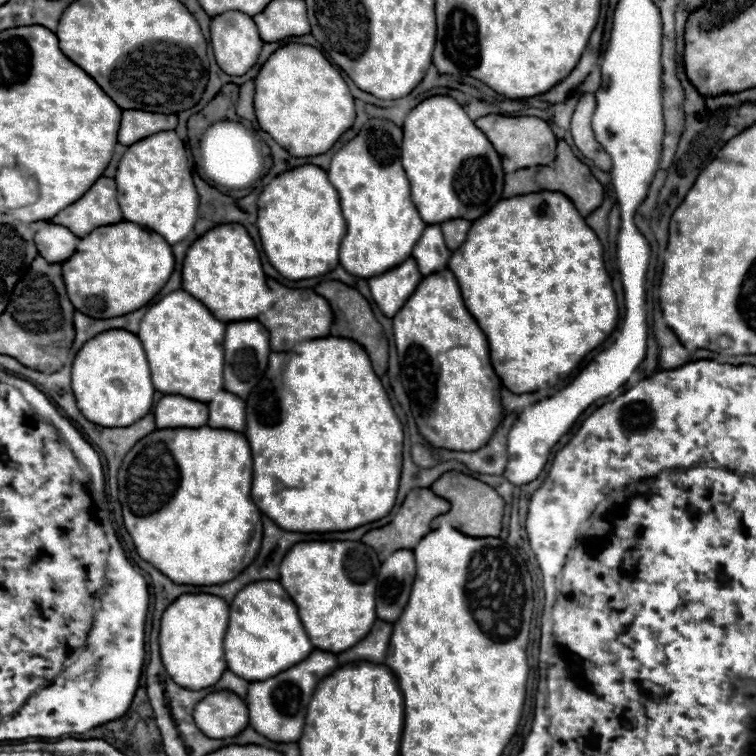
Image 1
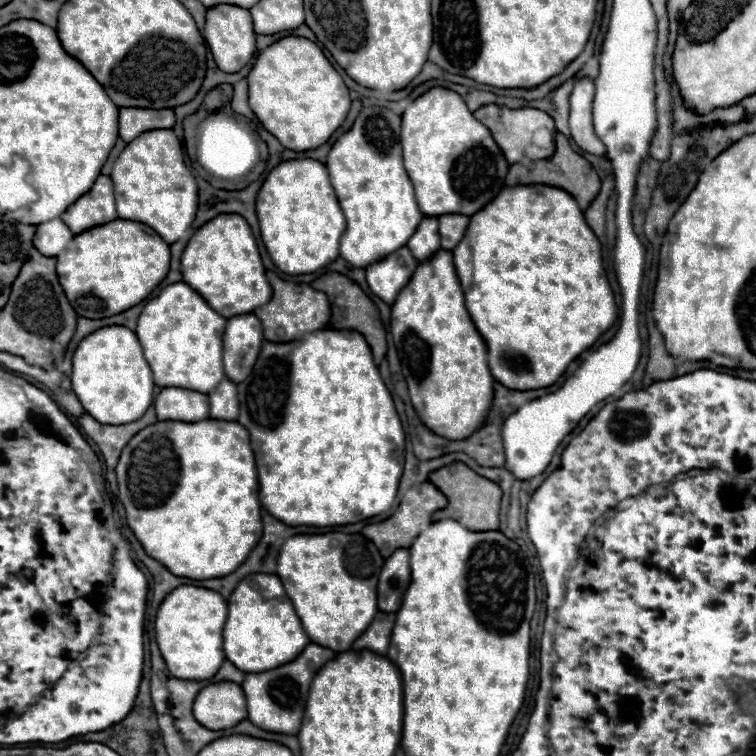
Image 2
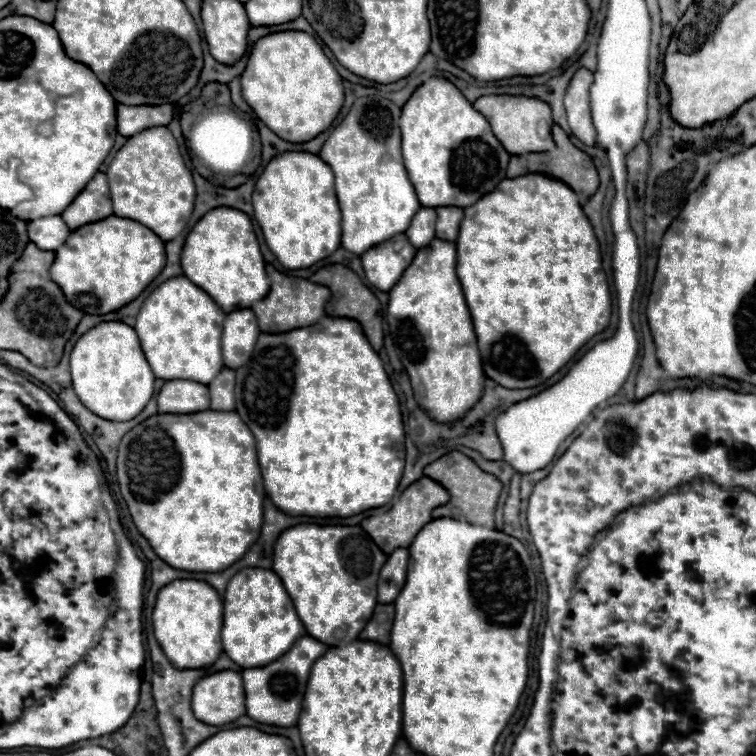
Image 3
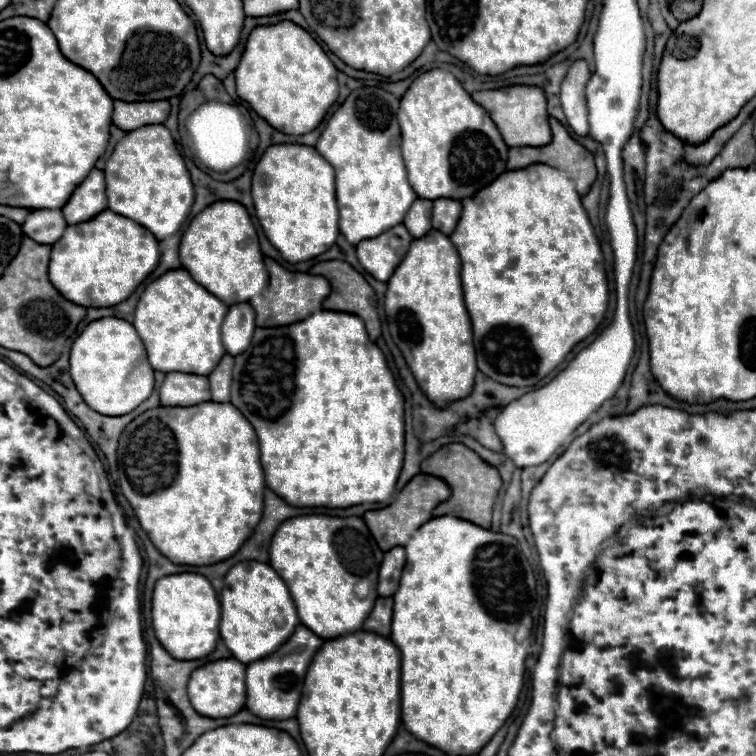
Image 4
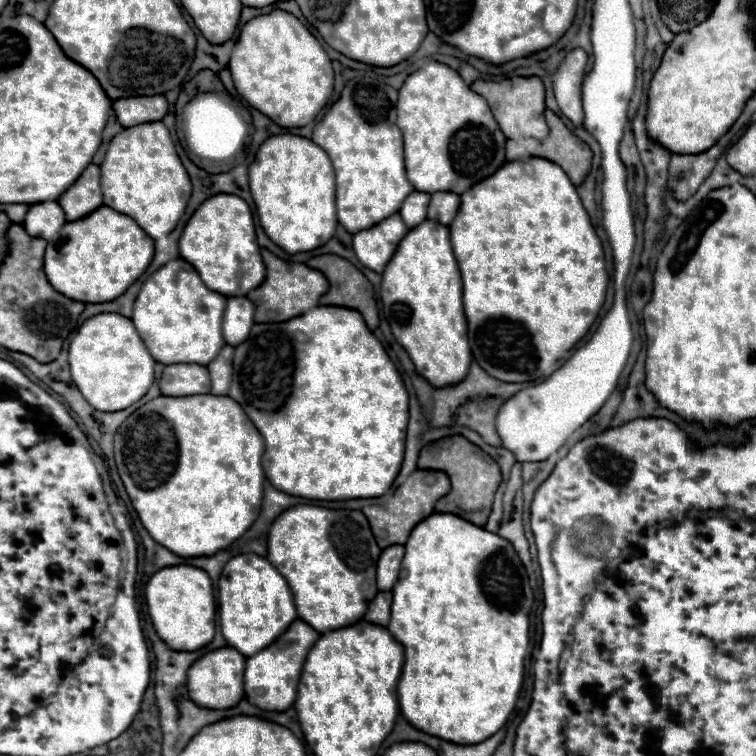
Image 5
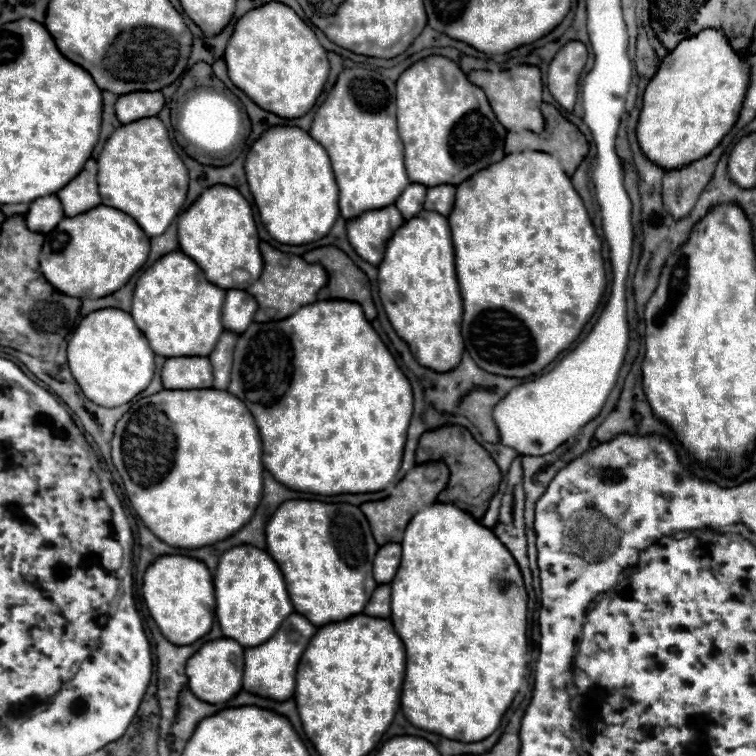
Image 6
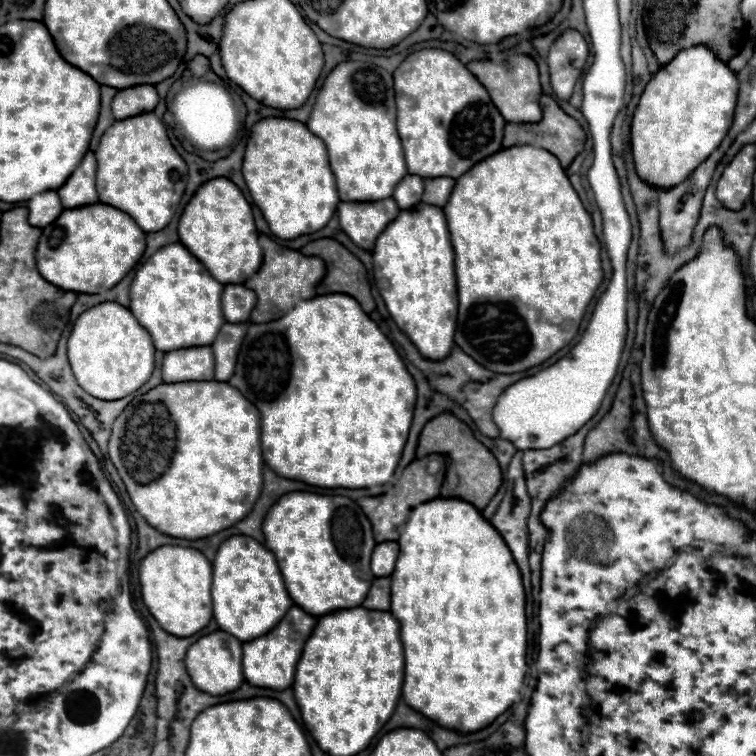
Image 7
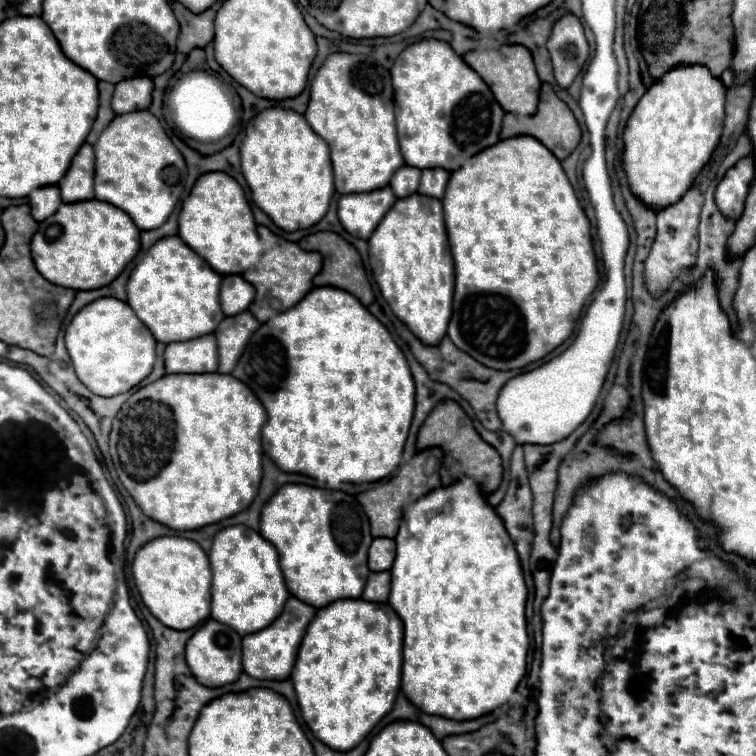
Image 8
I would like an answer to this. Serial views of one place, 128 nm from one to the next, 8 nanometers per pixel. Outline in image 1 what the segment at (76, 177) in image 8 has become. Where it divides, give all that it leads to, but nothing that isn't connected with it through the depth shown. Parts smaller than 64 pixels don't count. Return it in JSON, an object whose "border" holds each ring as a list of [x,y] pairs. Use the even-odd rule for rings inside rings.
{"border":[[[104,176],[98,178],[86,196],[70,204],[70,208],[64,208],[52,222],[66,226],[78,238],[84,238],[98,226],[122,222],[122,212],[116,200],[116,182]]]}

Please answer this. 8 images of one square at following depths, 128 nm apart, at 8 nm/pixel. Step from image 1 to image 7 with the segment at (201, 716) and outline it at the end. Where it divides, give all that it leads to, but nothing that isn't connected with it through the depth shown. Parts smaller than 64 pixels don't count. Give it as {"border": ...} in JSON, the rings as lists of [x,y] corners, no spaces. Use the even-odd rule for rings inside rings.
{"border":[[[216,630],[212,634],[202,636],[192,644],[186,652],[186,670],[190,672],[190,678],[202,692],[210,692],[212,696],[222,696],[226,692],[232,692],[242,686],[244,676],[242,676],[242,642],[234,640],[228,632]]]}

